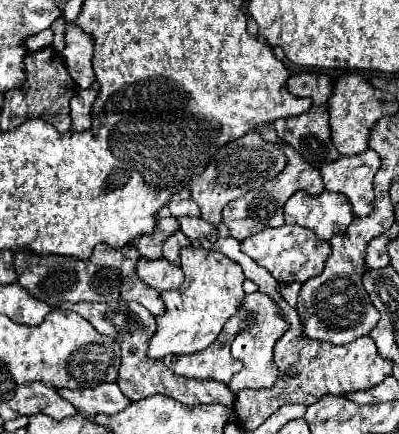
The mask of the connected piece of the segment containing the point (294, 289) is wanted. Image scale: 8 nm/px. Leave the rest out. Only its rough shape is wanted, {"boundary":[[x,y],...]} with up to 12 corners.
{"boundary":[[299,282],[281,284],[281,296],[289,306],[297,304]]}

